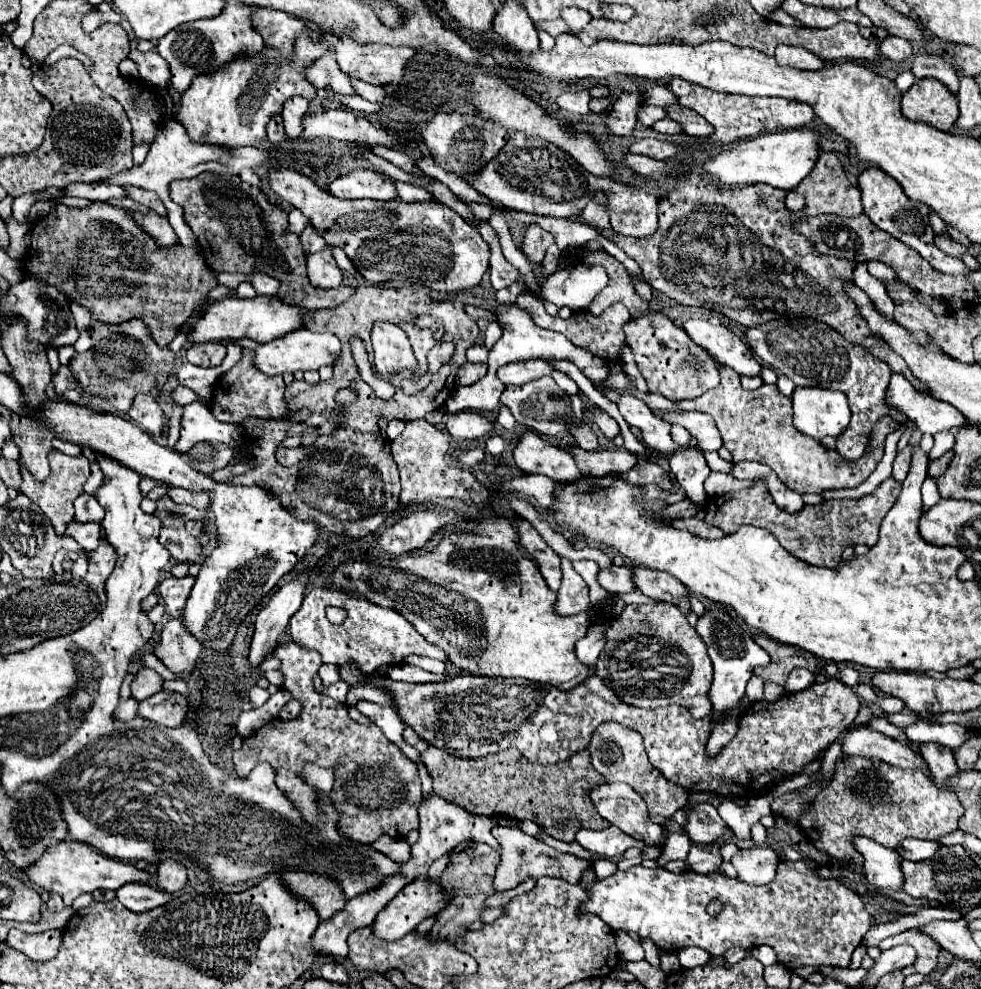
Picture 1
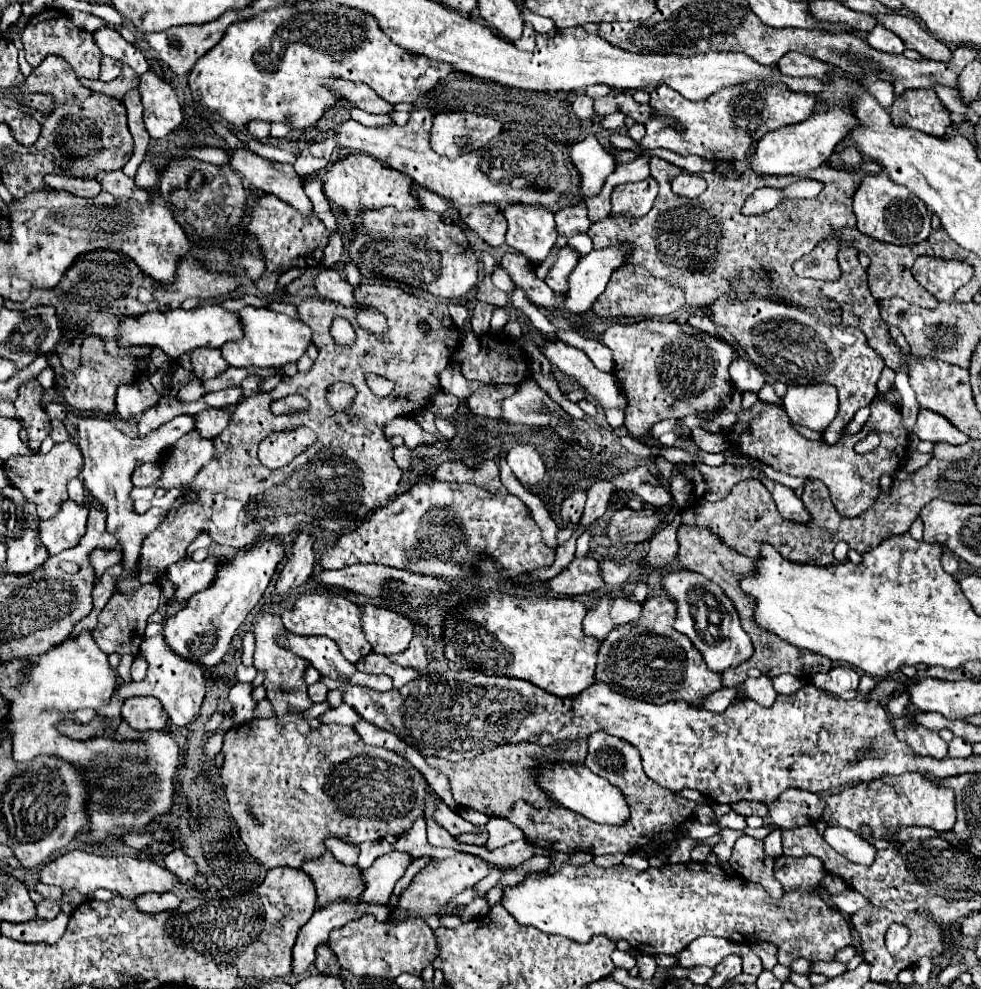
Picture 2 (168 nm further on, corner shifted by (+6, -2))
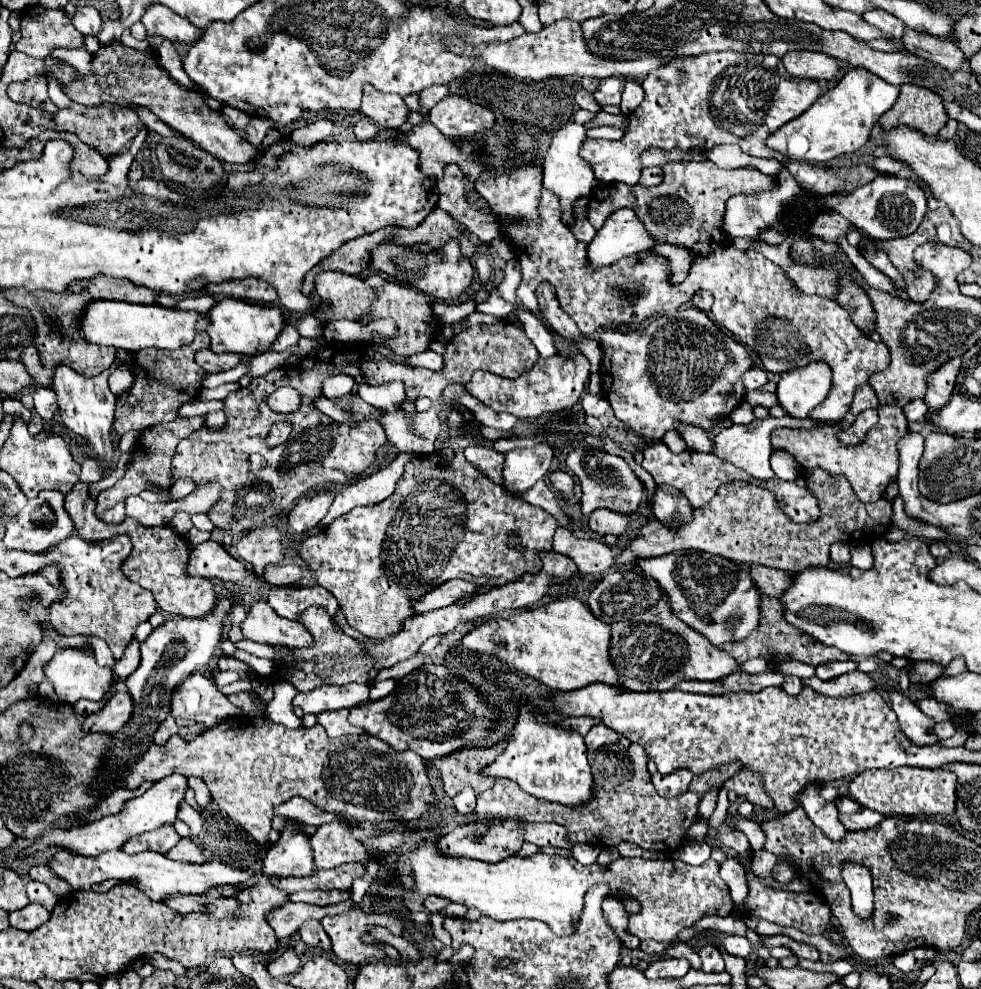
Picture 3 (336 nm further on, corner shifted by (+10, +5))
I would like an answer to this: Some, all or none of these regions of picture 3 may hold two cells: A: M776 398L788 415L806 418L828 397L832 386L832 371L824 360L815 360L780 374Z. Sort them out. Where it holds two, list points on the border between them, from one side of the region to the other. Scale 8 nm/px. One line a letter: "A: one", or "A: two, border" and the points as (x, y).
A: one

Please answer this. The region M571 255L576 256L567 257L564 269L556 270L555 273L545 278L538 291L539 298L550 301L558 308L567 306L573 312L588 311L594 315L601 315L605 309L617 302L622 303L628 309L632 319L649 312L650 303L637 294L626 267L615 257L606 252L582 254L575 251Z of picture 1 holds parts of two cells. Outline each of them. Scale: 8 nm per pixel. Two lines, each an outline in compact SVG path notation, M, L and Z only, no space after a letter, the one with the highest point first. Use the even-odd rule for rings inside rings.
M575 251L574 257L567 257L566 263L573 264L576 261L587 263L587 265L602 265L609 274L609 283L599 295L593 299L588 312L594 315L601 315L605 309L617 302L622 303L628 309L632 319L643 316L649 312L649 304L643 300L631 284L630 275L626 267L622 265L615 257L606 252L596 252L582 254Z
M576 261L546 277L538 297L558 308L567 306L573 312L588 311L593 299L608 283L609 274L602 265Z

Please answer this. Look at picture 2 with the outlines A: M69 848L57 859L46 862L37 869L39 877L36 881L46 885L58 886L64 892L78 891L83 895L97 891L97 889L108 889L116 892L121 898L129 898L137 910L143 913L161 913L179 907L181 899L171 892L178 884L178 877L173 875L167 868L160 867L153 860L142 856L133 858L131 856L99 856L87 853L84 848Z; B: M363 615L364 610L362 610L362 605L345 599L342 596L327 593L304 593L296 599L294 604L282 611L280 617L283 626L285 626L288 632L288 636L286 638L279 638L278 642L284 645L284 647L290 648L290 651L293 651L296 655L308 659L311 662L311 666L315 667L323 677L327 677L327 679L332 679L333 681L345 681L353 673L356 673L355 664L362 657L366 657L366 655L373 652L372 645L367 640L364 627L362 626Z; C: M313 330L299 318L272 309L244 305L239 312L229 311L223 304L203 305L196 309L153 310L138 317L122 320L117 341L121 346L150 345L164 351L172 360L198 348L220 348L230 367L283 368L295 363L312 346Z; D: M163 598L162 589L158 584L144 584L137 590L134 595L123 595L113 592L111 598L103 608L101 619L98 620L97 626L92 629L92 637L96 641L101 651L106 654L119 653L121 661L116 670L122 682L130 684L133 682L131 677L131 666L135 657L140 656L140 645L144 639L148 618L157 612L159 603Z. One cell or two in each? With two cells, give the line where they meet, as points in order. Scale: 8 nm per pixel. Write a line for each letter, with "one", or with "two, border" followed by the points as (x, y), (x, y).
A: two, border (170, 891), (143, 892), (136, 894), (130, 899)
B: two, border (288, 634), (298, 634), (301, 637), (310, 635), (329, 636), (340, 652), (354, 664)
C: two, border (238, 312), (243, 328), (243, 336), (239, 340), (228, 340), (219, 347)
D: one

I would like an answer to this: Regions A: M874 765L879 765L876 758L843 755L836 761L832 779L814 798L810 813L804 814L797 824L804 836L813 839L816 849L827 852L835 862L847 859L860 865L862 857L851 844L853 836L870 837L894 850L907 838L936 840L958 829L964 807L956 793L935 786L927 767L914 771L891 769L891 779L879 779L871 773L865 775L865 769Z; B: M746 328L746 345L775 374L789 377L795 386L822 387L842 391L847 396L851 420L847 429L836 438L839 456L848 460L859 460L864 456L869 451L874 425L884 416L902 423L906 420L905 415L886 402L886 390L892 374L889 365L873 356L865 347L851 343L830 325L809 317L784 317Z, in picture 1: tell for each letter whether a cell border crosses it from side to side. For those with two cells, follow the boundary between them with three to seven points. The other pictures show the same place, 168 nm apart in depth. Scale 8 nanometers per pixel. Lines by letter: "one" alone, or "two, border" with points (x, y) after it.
A: one
B: one

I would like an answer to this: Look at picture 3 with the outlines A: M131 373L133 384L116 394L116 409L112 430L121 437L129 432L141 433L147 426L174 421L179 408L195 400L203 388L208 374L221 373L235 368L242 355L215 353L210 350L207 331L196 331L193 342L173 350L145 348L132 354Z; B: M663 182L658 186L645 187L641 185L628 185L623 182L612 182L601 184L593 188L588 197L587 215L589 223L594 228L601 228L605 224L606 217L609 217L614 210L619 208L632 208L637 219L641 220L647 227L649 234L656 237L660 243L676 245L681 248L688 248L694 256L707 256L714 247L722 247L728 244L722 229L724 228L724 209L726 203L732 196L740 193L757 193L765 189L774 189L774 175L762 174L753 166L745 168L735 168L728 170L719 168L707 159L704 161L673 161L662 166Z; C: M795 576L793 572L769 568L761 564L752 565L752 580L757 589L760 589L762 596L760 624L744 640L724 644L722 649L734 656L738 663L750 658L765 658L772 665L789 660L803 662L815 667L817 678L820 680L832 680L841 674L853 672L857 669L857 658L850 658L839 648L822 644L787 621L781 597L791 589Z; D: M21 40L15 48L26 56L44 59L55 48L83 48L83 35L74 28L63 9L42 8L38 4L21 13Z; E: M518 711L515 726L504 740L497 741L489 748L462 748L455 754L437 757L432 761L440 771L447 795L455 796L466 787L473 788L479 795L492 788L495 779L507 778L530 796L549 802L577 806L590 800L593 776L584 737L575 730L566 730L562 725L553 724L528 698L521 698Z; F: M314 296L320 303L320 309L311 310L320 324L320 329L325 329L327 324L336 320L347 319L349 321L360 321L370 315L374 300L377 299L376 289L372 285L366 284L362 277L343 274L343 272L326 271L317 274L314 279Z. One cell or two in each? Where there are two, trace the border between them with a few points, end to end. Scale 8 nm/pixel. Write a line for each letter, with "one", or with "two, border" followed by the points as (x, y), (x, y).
A: two, border (209, 348), (202, 348), (194, 355), (196, 363), (208, 373)
B: one
C: two, border (850, 658), (826, 661), (819, 663), (815, 667)
D: one
E: two, border (503, 740), (503, 749), (480, 770), (483, 775), (495, 778)
F: one

